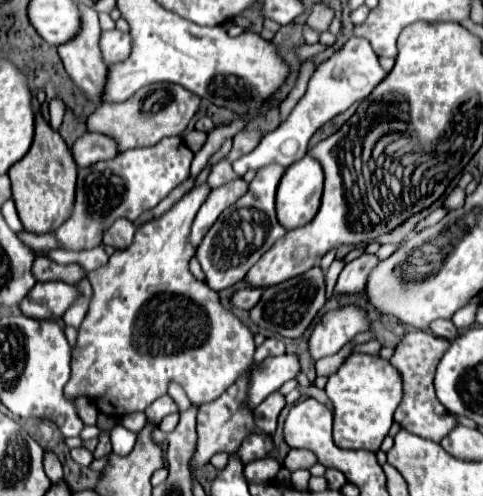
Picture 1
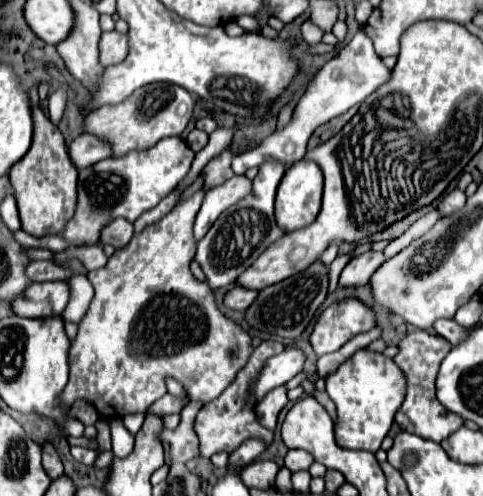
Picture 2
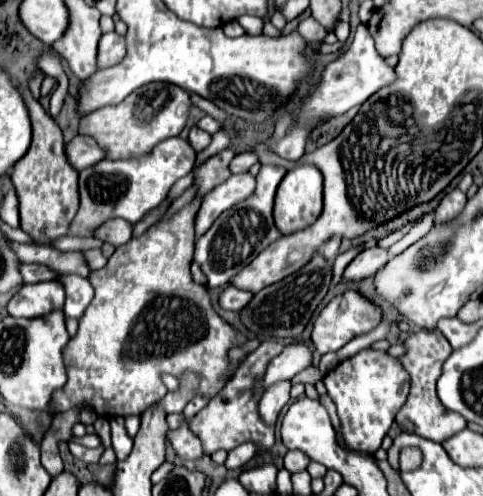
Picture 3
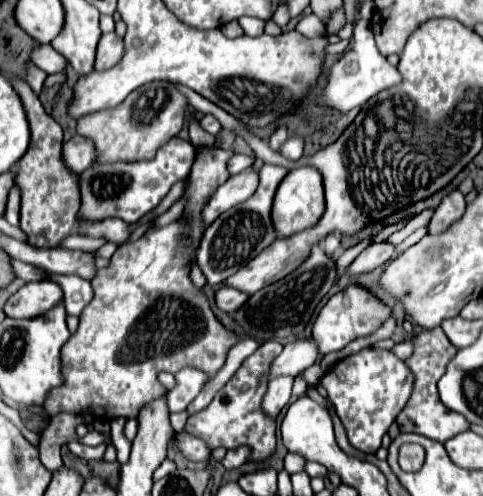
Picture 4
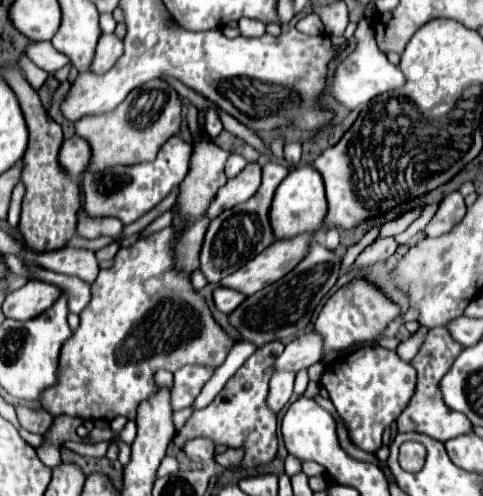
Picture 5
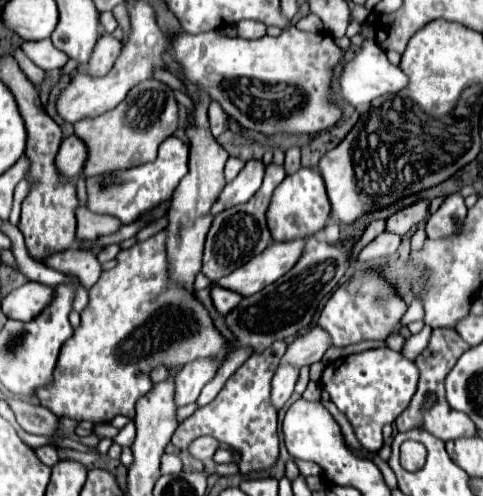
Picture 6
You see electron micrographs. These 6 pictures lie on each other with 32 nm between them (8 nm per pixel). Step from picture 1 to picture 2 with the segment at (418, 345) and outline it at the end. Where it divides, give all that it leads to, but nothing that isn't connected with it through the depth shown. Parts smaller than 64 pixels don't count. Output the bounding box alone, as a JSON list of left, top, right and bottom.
[392,330,462,442]

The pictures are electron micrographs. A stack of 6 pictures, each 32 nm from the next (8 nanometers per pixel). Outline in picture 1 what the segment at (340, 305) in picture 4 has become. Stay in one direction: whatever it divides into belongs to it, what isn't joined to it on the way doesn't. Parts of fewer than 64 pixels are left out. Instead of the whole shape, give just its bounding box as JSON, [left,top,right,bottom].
[308,306,368,360]

